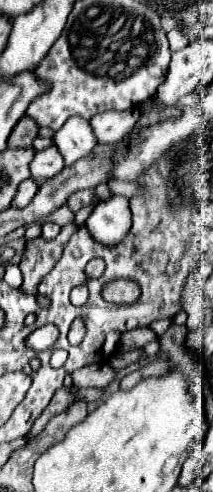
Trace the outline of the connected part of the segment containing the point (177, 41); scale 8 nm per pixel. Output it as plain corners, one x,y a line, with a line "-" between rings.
179,24
179,26
175,26
175,28
167,34
167,38
169,38
171,50
181,50
181,48
185,48
185,46
189,44
187,36
181,32
181,24

